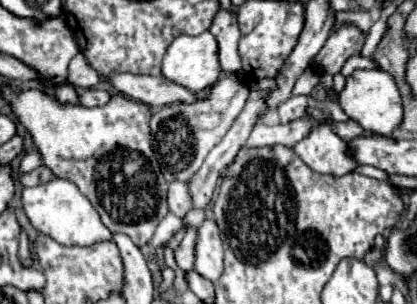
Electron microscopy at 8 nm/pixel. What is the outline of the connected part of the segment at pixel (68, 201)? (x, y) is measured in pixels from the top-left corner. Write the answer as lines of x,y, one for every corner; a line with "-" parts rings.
56,178
46,186
24,187
22,204
32,226
64,246
92,246
112,240
112,232
102,224
98,210
70,180

